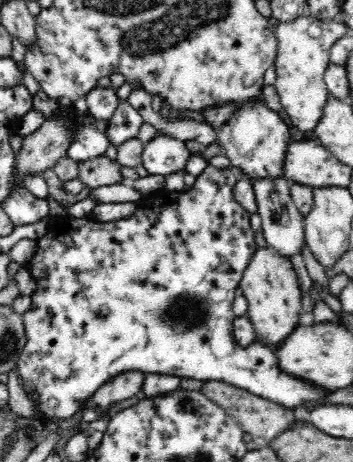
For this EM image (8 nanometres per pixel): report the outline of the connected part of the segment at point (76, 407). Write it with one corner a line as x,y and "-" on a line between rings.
206,166
200,176
197,176
194,185
184,188
180,192
170,192
160,190
151,195
143,195
143,199
137,203
137,209
127,218
118,221
100,222
84,218
67,217
70,220
68,227
64,229
50,229
48,233
37,239
37,249
32,259
27,263
28,271
40,269
46,271
42,277
34,280
36,289
31,293
32,309
22,313
24,322
24,334
26,334
26,345
17,361
17,373
21,375
23,390
28,393
35,393
38,401
35,403
36,411
48,423
57,424
59,421
73,418
80,409
83,409
91,400
90,398
108,381
112,381
116,375
126,373
126,371
141,371
144,374
166,373
180,378
198,379
207,382
208,380
218,380
245,389
254,395
263,397
266,400
274,401
286,409
290,407
302,407
302,401
322,401
330,391
325,388
315,387
311,383
298,379
295,375
283,371
277,363
276,350
254,340
246,347
239,347
234,337
232,337
233,319
232,303
234,297
239,293
239,281
242,279
244,270
258,249
254,240
254,230
250,226
250,212
242,208
235,201
233,196
234,185
242,179
238,168
230,166
226,169
217,169
214,166

